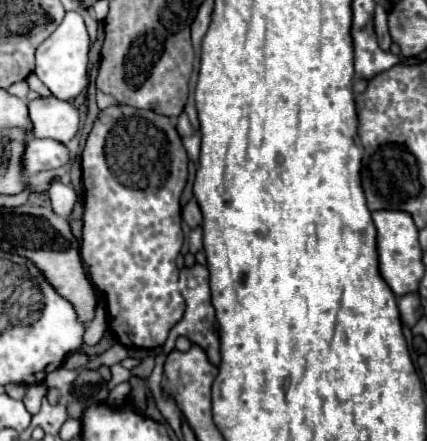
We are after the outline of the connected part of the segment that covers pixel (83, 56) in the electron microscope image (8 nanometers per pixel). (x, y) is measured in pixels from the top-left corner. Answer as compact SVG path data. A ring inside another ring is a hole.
M67 12L63 22L55 32L37 48L37 66L35 74L59 100L71 102L81 90L87 88L87 52L89 52L89 34L83 24L83 18L77 12Z

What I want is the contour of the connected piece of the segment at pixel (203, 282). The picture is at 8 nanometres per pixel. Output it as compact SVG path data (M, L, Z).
M195 264L191 268L183 266L179 272L179 290L181 296L185 298L185 314L183 320L173 328L177 336L185 336L191 340L191 344L197 344L205 350L209 362L213 366L219 364L219 332L217 332L217 320L215 320L215 310L211 306L211 298L209 298L209 272L205 266Z

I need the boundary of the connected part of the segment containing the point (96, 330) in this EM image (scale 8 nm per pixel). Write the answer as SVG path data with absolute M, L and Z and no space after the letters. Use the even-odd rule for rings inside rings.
M99 304L95 310L95 320L91 320L91 324L85 326L83 342L89 346L97 344L103 338L105 328L107 328L107 308L105 308L105 304Z

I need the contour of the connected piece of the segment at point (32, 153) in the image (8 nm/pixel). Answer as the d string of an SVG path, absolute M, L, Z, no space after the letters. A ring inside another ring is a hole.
M29 138L25 144L25 150L23 150L21 172L23 174L35 174L41 170L59 168L67 162L69 162L69 152L61 142Z

